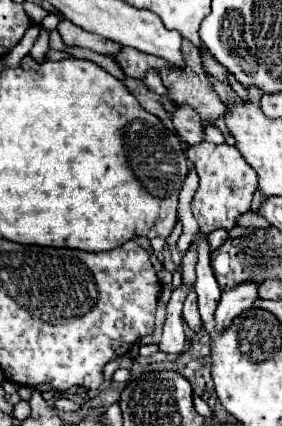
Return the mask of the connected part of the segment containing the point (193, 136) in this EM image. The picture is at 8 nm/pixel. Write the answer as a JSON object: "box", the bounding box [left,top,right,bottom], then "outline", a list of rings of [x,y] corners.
{"box":[161,99,205,145],"outline":[[[161,99],[163,107],[167,111],[173,113],[173,125],[175,125],[175,131],[189,143],[189,145],[197,145],[197,143],[203,143],[205,141],[205,131],[203,131],[203,123],[201,123],[201,117],[191,109],[191,107],[179,107],[175,109],[167,99]]]}

